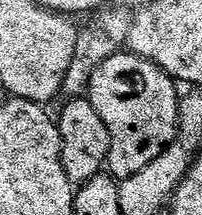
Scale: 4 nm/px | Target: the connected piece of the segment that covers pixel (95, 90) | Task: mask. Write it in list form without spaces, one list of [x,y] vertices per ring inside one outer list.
[[[130,51],[115,53],[93,71],[86,96],[97,107],[97,115],[109,127],[109,155],[106,172],[120,182],[144,171],[153,159],[174,141],[178,133],[178,107],[181,98],[176,82],[163,69]]]

